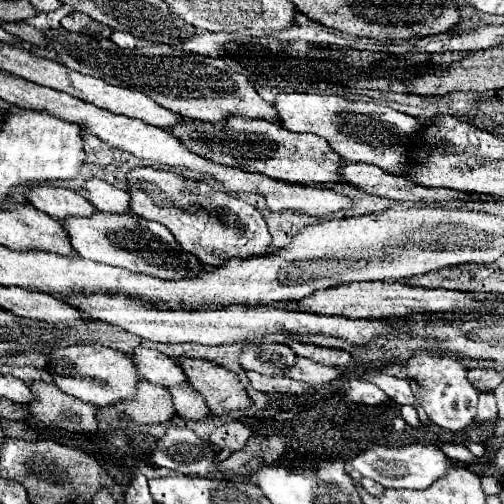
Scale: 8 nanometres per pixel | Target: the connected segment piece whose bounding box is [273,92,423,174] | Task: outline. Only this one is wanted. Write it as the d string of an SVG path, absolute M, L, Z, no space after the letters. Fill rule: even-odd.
M277 94L273 102L279 124L291 132L311 132L329 142L333 152L351 162L379 166L391 174L401 174L409 166L409 150L423 124L413 116L401 114L381 102L351 102L339 96L321 94Z

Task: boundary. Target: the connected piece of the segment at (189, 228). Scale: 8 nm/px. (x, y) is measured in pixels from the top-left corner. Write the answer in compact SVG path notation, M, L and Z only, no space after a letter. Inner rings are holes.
M143 166L127 172L127 192L133 214L169 228L177 244L197 256L205 266L219 266L231 258L261 256L269 248L271 236L261 212L249 202L213 188L209 182L187 180L171 170Z

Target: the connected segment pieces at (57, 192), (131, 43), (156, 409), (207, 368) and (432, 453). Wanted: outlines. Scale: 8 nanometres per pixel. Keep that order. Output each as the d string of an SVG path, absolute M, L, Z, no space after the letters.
M37 184L25 192L25 198L37 210L49 214L55 220L63 220L67 216L91 216L95 212L95 208L83 196L67 188Z
M113 30L111 40L113 40L119 48L135 48L135 42L137 42L135 36L131 36L129 32L123 32L123 30Z
M139 380L135 396L123 400L121 404L123 412L139 424L161 424L175 416L169 392L163 386L155 386L145 380Z
M177 358L177 364L183 368L187 382L205 398L213 414L247 408L251 404L245 388L231 370L203 358Z
M371 444L365 452L357 454L351 464L357 472L361 472L361 476L373 478L385 488L427 488L429 484L433 484L433 480L445 476L451 460L435 446L409 444L401 448L391 448L383 444Z

